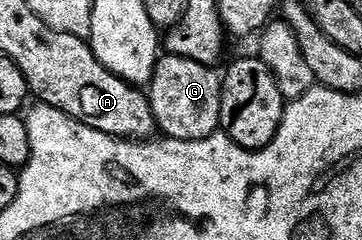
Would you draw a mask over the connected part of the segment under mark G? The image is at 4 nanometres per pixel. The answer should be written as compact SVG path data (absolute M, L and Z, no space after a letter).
M164 55L157 60L146 92L156 128L165 138L173 141L201 141L220 129L222 77L216 72L211 65L203 65L185 57Z

